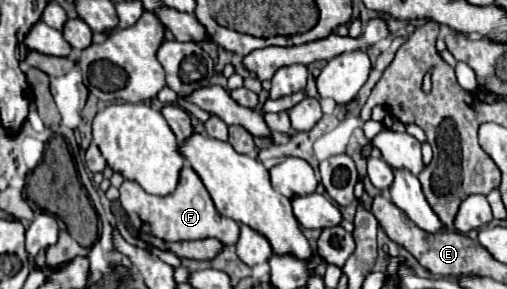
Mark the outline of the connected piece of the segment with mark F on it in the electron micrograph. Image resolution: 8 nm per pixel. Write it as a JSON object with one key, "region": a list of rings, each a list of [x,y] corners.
{"region":[[[191,165],[183,167],[177,189],[167,197],[149,195],[135,181],[123,181],[119,191],[121,191],[119,201],[121,201],[129,221],[133,223],[133,227],[139,231],[145,231],[143,227],[147,227],[147,231],[151,235],[155,235],[163,241],[179,241],[179,239],[187,241],[187,239],[215,237],[223,245],[235,245],[235,241],[239,239],[239,225],[233,219],[217,213],[217,209],[211,201],[211,195],[207,193],[201,177],[191,169]]]}

